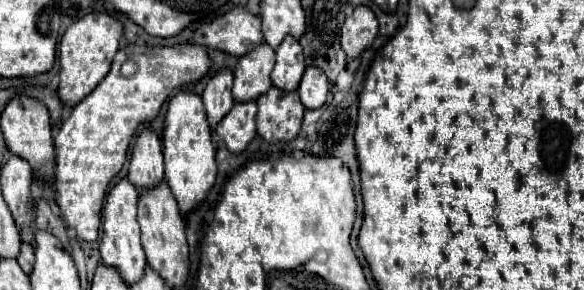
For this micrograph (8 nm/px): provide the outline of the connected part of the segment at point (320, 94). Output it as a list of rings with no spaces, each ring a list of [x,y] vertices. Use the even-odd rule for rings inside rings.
[[[308,67],[302,75],[298,93],[306,109],[318,109],[326,103],[328,89],[330,89],[330,83],[326,73],[320,67]]]

